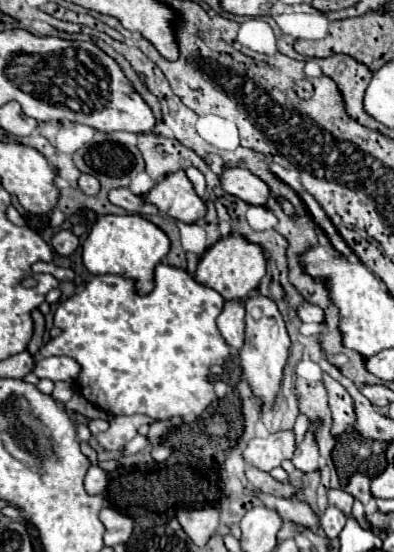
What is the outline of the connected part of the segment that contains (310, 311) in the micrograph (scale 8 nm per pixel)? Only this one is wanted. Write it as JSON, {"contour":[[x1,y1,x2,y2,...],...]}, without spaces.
{"contour":[[303,303,297,309,297,313,305,323,323,323,325,321,325,311,321,311,321,307,311,305,311,303]]}

